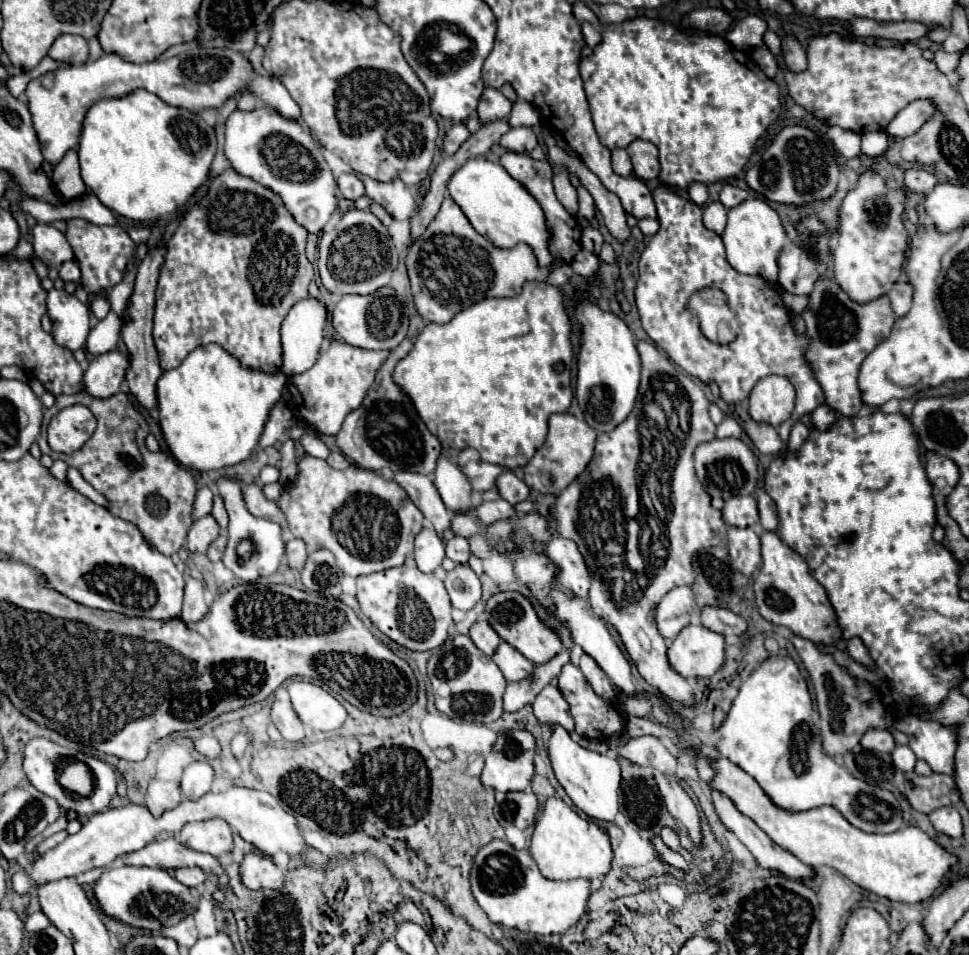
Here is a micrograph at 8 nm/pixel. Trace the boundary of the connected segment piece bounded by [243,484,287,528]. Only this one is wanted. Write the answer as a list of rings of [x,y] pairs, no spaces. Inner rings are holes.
[[[247,484],[243,486],[243,496],[245,496],[245,504],[247,504],[247,510],[253,514],[253,516],[259,516],[259,518],[267,518],[271,522],[277,522],[281,528],[287,526],[287,520],[285,520],[285,514],[279,510],[279,506],[271,500],[267,500],[263,494],[261,494],[261,486],[259,484]]]

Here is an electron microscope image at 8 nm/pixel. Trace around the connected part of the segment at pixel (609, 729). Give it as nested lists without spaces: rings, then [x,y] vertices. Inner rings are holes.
[[[569,662],[567,666],[563,666],[563,670],[559,674],[559,690],[571,706],[571,716],[575,720],[575,732],[579,736],[591,738],[591,740],[607,740],[625,730],[625,716],[621,714],[621,710],[617,710],[613,704],[609,704],[607,700],[597,696],[595,690],[591,688],[589,680],[583,676],[583,672],[575,664]]]

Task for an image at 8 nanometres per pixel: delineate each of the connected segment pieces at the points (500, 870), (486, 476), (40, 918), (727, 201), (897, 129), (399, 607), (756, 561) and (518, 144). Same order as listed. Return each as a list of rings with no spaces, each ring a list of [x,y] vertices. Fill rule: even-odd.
[[[493,840],[473,860],[471,890],[495,924],[533,934],[561,934],[587,914],[591,882],[585,878],[565,882],[549,880],[541,876],[537,862],[527,850],[515,850],[509,842]]]
[[[471,448],[461,450],[461,454],[459,454],[459,458],[457,458],[457,464],[459,464],[459,468],[463,470],[463,474],[467,476],[473,492],[491,490],[491,488],[495,486],[495,478],[503,472],[501,466],[483,462],[483,460],[479,458],[479,454],[477,454],[475,450],[471,450]]]
[[[35,912],[35,914],[31,914],[31,916],[27,918],[25,930],[27,930],[27,932],[39,932],[39,930],[45,930],[49,924],[51,924],[51,922],[47,920],[47,916],[45,916],[43,912]]]
[[[725,184],[723,186],[723,190],[721,190],[721,204],[725,208],[735,208],[735,206],[739,206],[745,200],[747,200],[747,192],[745,190],[735,188],[731,184]]]
[[[911,102],[909,106],[905,106],[903,110],[897,112],[897,116],[889,122],[887,126],[887,134],[891,138],[905,138],[915,134],[915,130],[919,130],[919,126],[923,126],[923,122],[927,118],[931,118],[935,106],[931,106],[931,102]]]
[[[409,556],[403,566],[387,568],[357,578],[357,600],[363,614],[391,640],[409,650],[431,650],[441,646],[449,636],[451,600],[443,582],[435,574],[425,574]]]
[[[735,526],[727,530],[727,536],[729,536],[727,548],[731,556],[731,566],[741,574],[751,576],[761,564],[759,536],[751,528],[735,528]]]
[[[519,126],[519,128],[511,128],[507,134],[503,134],[503,138],[499,140],[499,146],[511,152],[531,152],[537,146],[537,134],[533,132],[533,128],[527,126]]]

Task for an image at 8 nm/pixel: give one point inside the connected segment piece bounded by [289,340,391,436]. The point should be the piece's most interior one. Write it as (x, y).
(321, 397)

